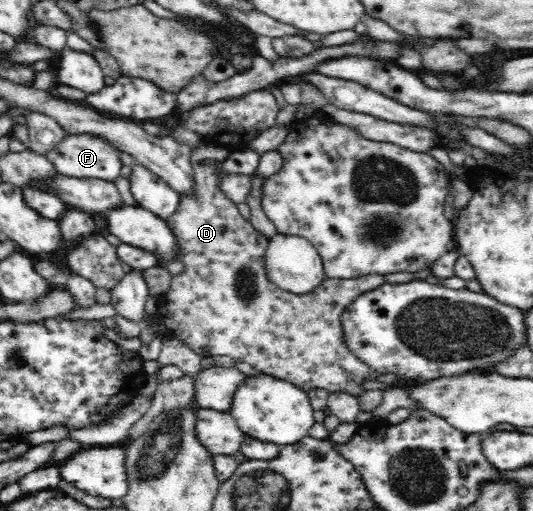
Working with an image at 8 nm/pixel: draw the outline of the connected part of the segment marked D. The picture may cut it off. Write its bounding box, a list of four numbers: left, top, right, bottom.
[157,161,386,396]

